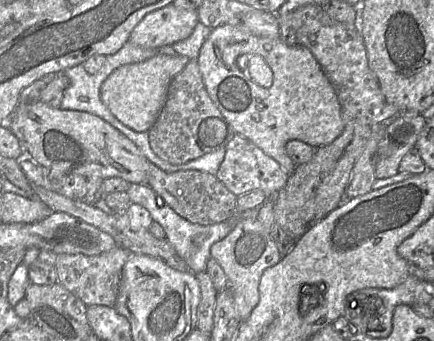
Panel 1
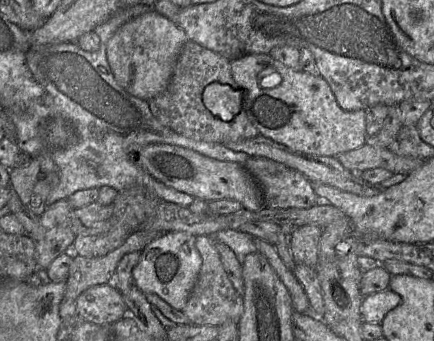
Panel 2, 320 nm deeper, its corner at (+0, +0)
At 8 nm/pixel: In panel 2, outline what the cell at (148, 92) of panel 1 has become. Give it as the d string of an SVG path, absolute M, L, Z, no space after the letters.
M154 9L120 26L106 45L108 63L115 80L129 94L149 101L165 90L173 75L174 66L183 46L189 41L185 31Z

